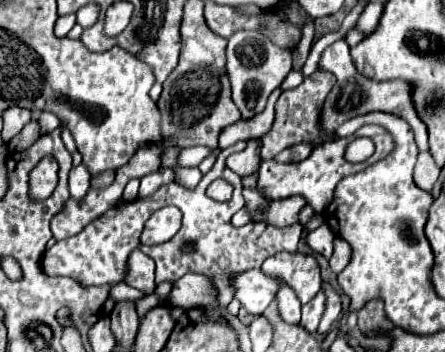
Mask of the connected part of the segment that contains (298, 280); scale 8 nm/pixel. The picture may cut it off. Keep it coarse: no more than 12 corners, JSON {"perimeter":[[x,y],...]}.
{"perimeter":[[276,253],[262,271],[308,303],[322,287],[312,255]]}

